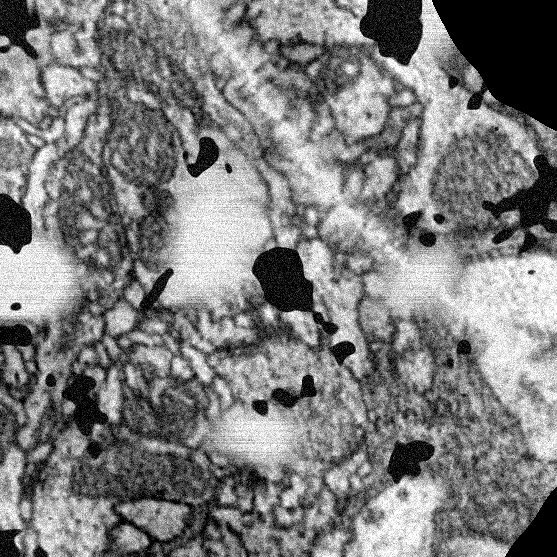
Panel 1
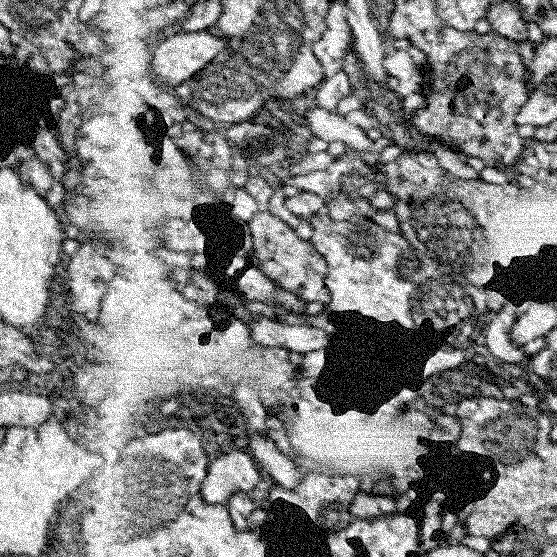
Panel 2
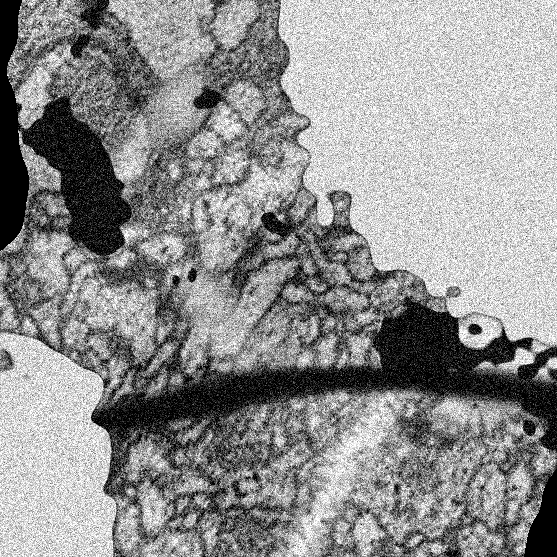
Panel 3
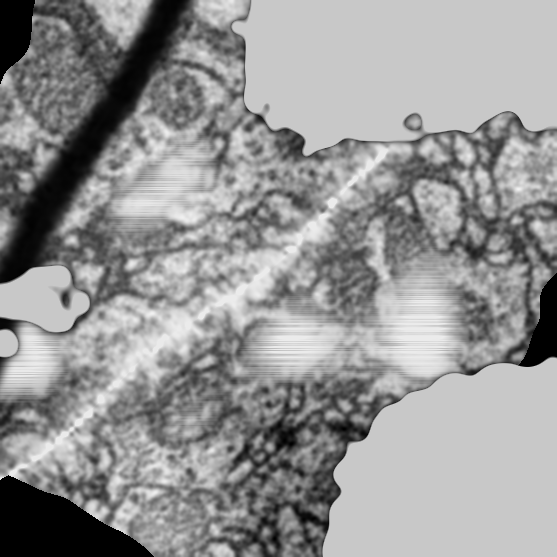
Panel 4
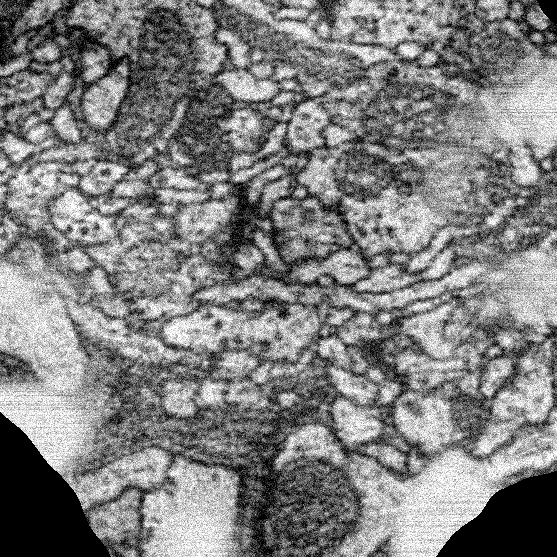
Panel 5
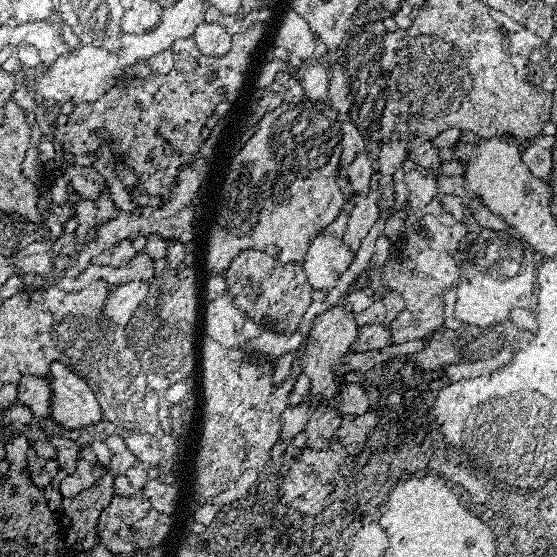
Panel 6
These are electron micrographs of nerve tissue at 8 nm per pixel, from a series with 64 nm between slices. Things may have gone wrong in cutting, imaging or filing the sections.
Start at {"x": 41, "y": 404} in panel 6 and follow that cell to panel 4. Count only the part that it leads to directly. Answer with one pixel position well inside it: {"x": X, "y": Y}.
{"x": 477, "y": 234}

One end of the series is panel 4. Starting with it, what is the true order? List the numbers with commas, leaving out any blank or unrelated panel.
4, 2, 3, 5, 1, 6

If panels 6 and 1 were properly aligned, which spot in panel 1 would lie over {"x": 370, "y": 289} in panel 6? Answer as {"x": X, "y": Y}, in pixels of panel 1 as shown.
{"x": 293, "y": 201}

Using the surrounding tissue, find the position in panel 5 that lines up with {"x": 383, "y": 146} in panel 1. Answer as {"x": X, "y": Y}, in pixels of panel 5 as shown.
{"x": 377, "y": 424}

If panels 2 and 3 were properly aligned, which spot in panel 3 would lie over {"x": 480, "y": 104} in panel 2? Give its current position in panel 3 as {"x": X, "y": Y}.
{"x": 388, "y": 476}

